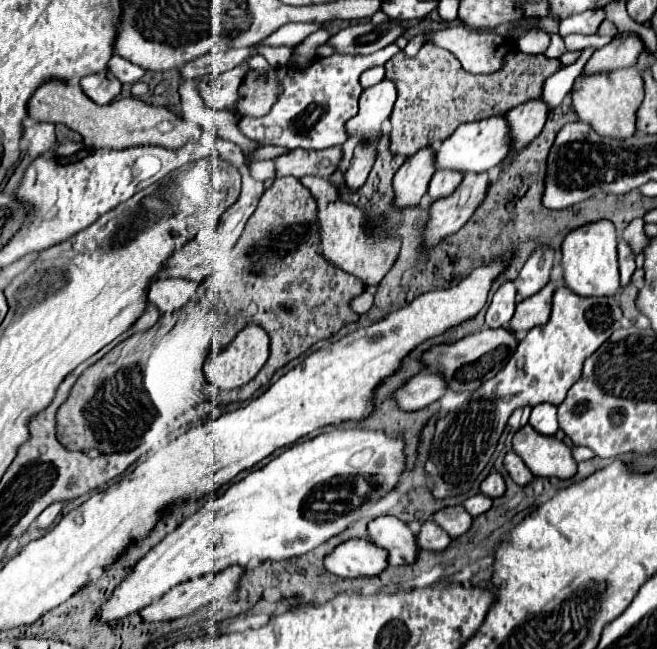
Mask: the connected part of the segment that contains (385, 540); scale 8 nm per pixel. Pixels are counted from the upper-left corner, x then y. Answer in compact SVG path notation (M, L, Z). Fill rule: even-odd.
M379 516L367 524L369 540L375 546L387 550L387 560L391 566L411 564L417 556L415 534L407 528L405 522L395 516Z

